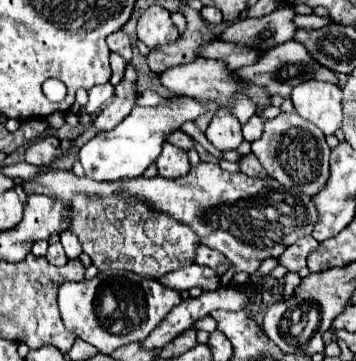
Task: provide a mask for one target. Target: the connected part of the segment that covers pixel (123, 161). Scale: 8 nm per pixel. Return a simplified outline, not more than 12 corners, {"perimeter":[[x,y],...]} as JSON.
{"perimeter":[[172,95],[136,105],[82,145],[86,177],[140,177],[166,137],[206,107]]}

